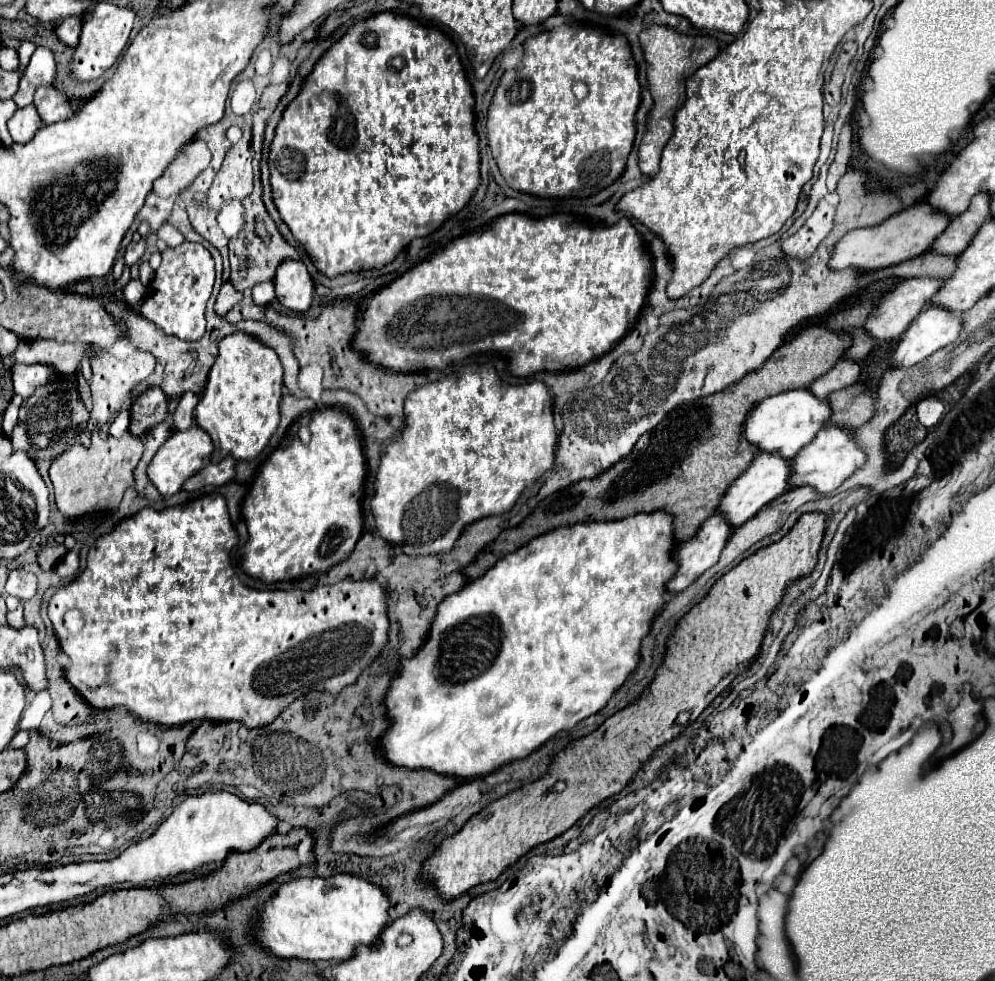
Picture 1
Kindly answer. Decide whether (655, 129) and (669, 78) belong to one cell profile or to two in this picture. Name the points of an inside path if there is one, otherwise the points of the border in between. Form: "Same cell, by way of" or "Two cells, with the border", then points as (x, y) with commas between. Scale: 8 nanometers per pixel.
Same cell, by way of (655, 125)

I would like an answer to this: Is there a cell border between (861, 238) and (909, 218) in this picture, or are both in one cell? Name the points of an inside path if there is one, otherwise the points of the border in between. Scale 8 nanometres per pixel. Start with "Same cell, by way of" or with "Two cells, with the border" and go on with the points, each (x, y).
Same cell, by way of (885, 236)

